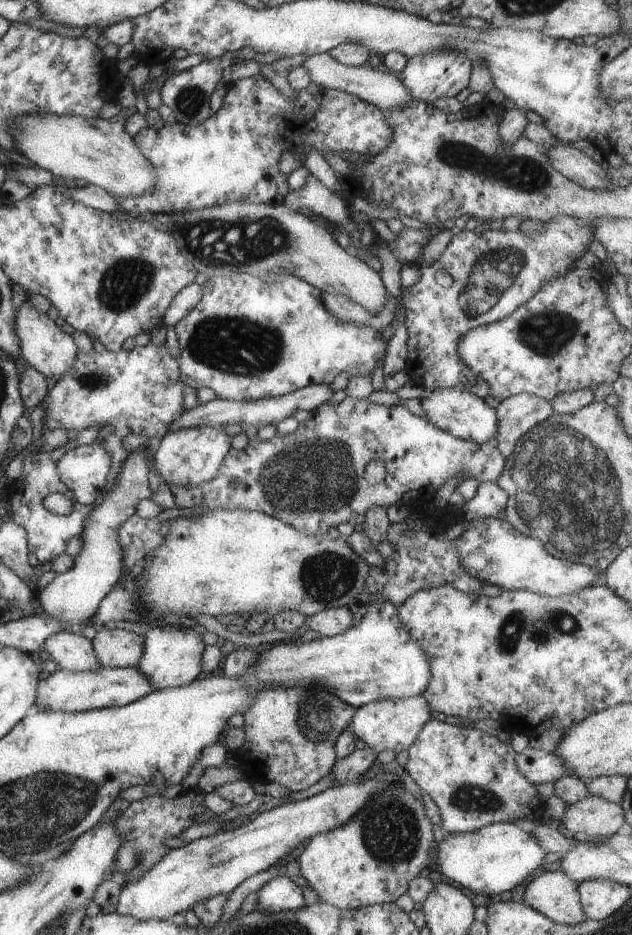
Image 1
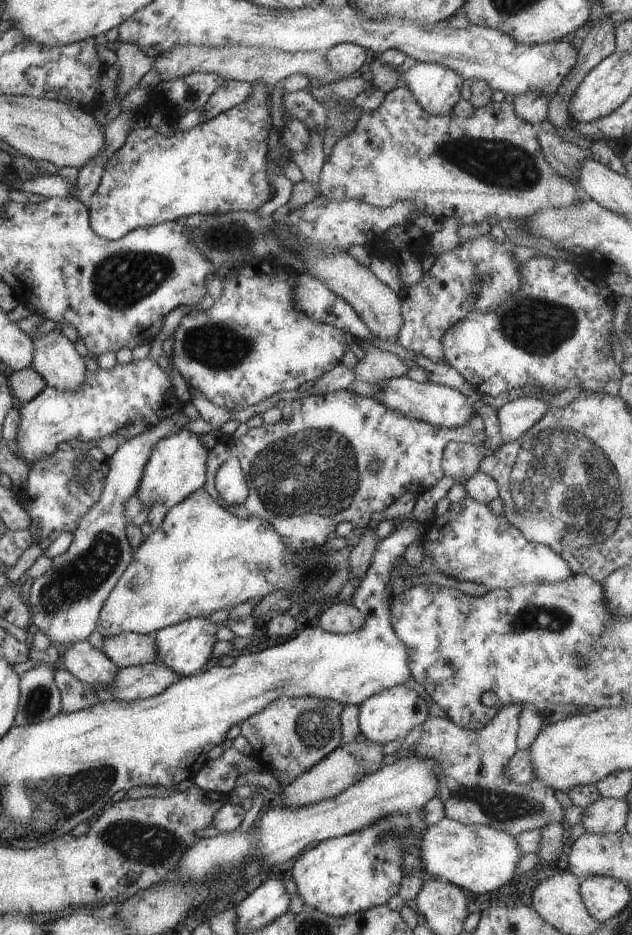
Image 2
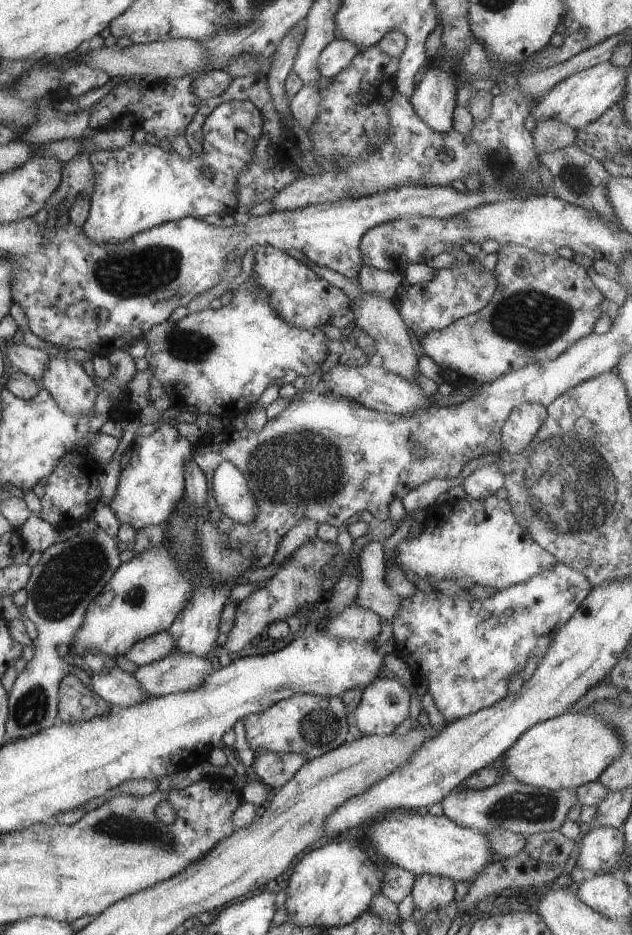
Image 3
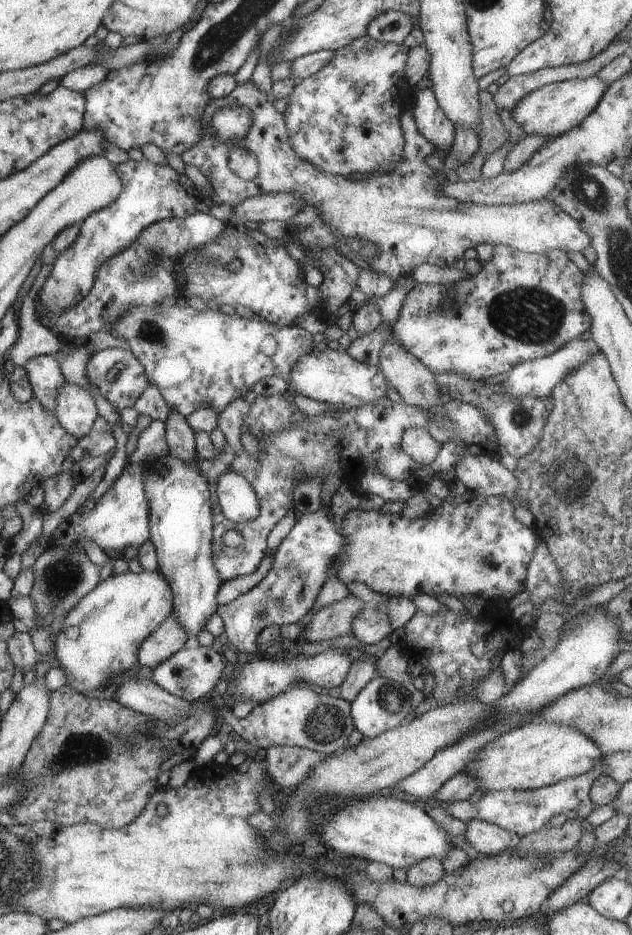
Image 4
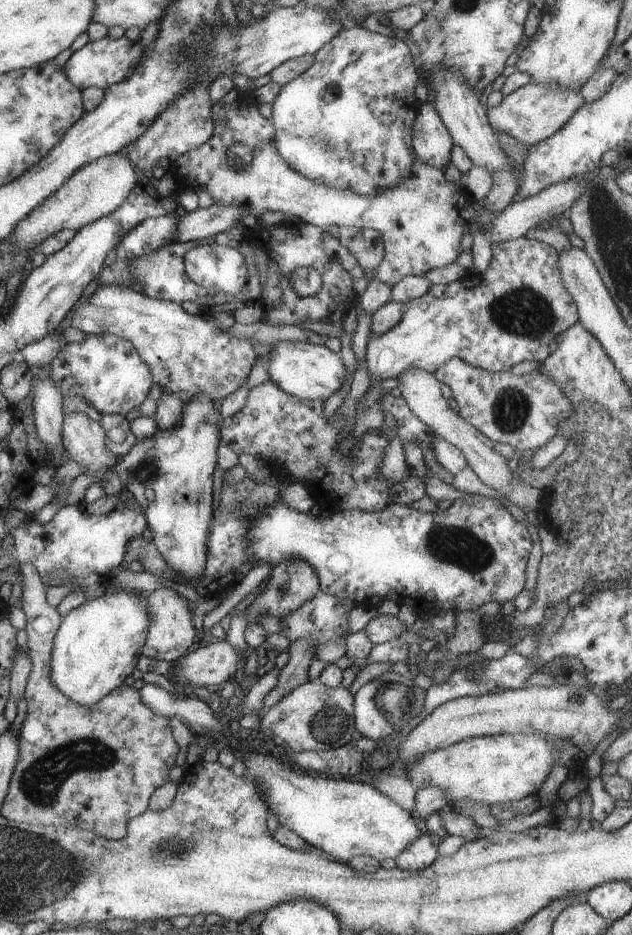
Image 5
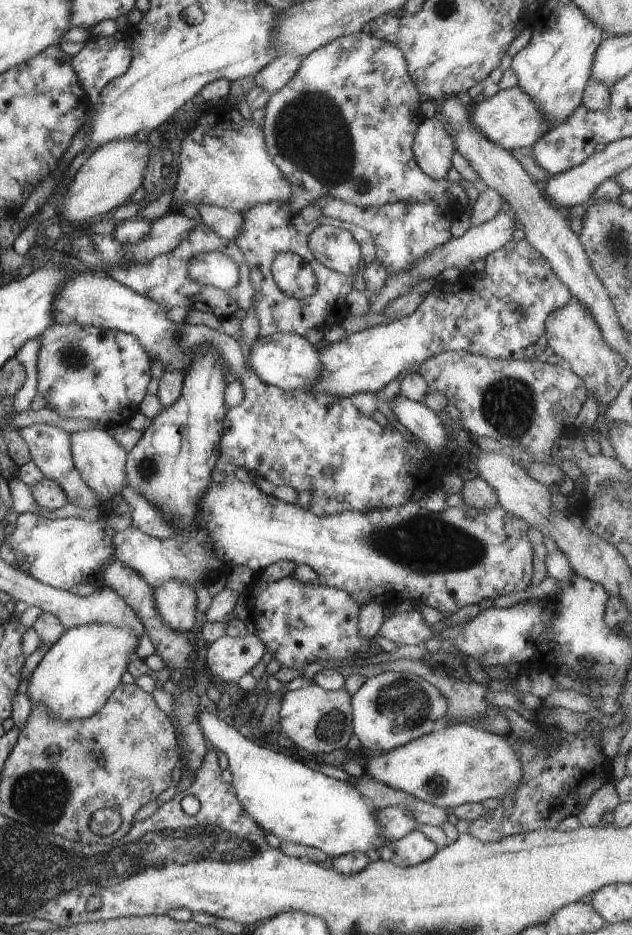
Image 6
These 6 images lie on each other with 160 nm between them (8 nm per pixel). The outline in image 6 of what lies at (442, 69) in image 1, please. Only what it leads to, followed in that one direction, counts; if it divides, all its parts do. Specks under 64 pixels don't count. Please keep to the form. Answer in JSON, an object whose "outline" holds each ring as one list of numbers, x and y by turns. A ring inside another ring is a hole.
{"outline":[[440,117,422,120,411,149,422,172,436,180,447,178,456,150,454,138]]}

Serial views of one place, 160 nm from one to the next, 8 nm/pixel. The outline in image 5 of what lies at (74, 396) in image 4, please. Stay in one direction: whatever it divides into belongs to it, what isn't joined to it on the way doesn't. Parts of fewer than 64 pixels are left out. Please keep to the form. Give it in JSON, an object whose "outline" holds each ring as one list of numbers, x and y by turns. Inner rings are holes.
{"outline":[[72,413,64,417,61,434,63,447,69,458,95,475,113,468,118,462,116,455,106,447,106,431,98,421,84,413]]}

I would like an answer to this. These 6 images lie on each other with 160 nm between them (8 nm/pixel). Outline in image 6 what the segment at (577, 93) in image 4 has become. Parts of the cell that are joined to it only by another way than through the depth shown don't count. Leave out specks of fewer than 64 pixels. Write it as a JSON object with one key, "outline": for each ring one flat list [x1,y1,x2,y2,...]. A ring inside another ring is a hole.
{"outline":[[518,86,500,89,494,96,478,104,470,104,471,121,476,128,507,151,533,144,548,130,549,121,543,116,534,101]]}

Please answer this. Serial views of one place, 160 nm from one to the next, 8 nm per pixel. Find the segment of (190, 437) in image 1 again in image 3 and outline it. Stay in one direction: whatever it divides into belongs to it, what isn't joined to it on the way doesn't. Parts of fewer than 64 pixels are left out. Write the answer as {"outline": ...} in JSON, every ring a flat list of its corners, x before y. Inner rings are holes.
{"outline":[[162,423,147,436,134,436,132,444,122,453,120,476,114,498,107,503,121,524,128,524,137,532,150,525,165,525,175,511,177,502,184,498,185,462,192,460,194,445,174,428]]}

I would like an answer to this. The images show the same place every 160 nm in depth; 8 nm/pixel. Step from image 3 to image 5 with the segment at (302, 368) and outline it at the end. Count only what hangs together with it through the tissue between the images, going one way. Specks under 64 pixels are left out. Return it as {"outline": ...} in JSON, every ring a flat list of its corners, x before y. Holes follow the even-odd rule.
{"outline":[[100,285,96,287,95,292,89,298,82,297,77,302,76,305,72,307,70,325,75,329,82,330,86,335,89,334,113,334,114,336,119,336,120,338,129,340,138,351,138,354,141,356,141,359,149,366,151,370,151,375,153,381,159,384,163,390,163,392,172,393,178,395,183,402,188,402,190,399,193,399,196,395,210,395,211,399,216,402,219,398,224,398,228,396,228,393,234,392,237,388,240,388,246,380,248,380,248,375,250,374,250,370,252,365,254,364,256,358,262,358,262,362,260,363,265,367,267,364,267,360,270,356,271,348,275,344,265,343,263,340,257,341,249,339,238,339,230,333,227,333,226,329,220,330,218,326,211,324,210,322,206,322,200,315,191,315,188,312,182,309,181,304,169,301,169,300,156,300,146,296,144,293,140,291,135,291,132,287,125,287,122,285]]}

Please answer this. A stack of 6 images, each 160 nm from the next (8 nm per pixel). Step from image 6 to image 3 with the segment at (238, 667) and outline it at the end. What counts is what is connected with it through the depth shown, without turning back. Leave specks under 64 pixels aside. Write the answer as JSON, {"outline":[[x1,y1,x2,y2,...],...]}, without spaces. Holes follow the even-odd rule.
{"outline":[[174,651,163,659,142,665,132,675,150,696,196,690,217,668,214,656]]}

